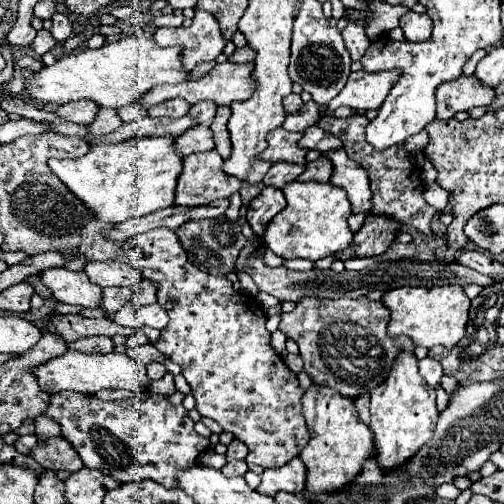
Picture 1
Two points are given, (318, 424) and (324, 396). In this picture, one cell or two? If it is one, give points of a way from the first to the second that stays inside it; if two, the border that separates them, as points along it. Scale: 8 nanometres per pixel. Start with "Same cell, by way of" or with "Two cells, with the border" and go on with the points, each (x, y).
Same cell, by way of (322, 410)

